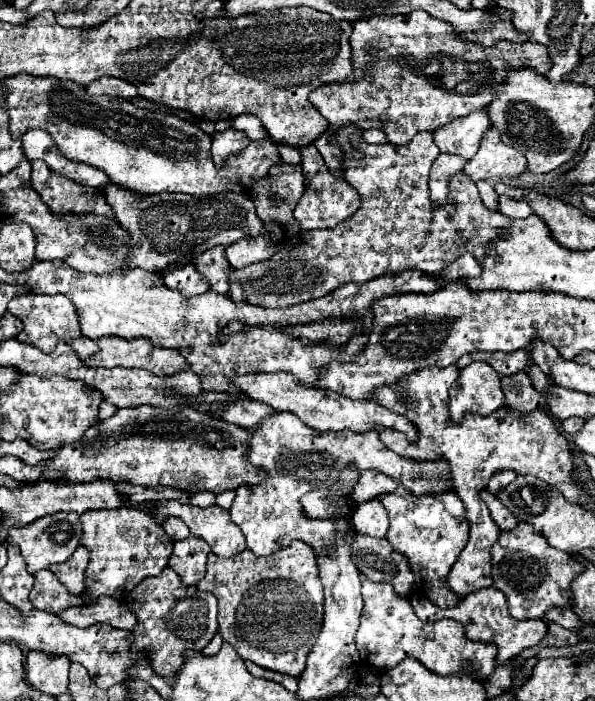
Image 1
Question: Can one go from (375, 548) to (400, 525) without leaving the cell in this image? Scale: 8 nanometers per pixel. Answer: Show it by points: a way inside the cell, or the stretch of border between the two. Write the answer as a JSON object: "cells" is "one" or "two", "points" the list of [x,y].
{"cells":"two","points":[[386,538],[394,551],[408,558],[411,572],[414,574],[414,581]]}

